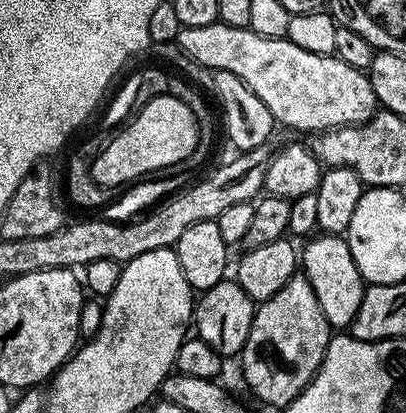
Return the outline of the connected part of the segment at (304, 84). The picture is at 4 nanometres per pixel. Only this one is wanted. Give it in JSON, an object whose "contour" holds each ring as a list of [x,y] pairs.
{"contour":[[[223,24],[208,25],[207,27],[183,27],[179,31],[175,42],[193,61],[206,65],[209,71],[231,71],[231,75],[239,75],[263,103],[271,111],[274,122],[286,125],[289,129],[313,129],[324,131],[327,129],[341,129],[345,125],[361,125],[373,116],[378,108],[377,96],[368,76],[362,70],[343,63],[336,55],[324,57],[315,55],[311,51],[303,51],[303,47],[295,47],[288,39],[267,39],[252,33],[248,29],[227,27]]]}

